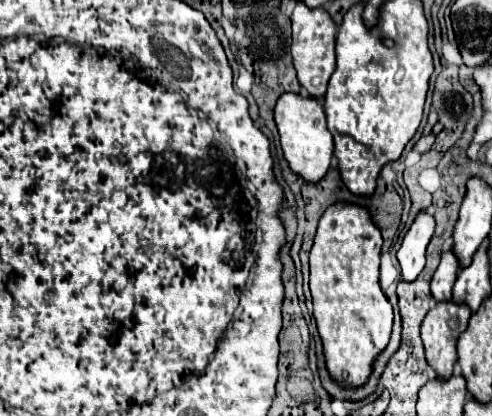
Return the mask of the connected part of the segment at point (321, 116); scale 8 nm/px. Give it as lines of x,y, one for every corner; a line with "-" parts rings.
288,92
280,96
280,100
276,102
274,120
278,126
278,134
280,134
280,146
282,146
282,152
290,170
296,176
300,176
306,184
318,184
330,168
332,150
334,150
332,134
326,128
326,114
324,114
320,100
310,98
310,96
304,98
300,94

